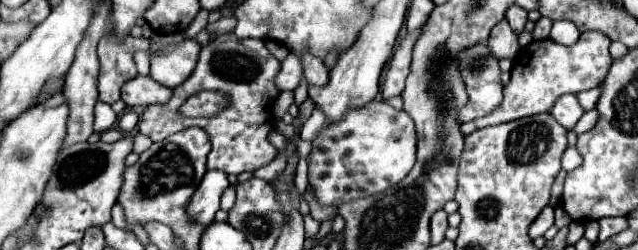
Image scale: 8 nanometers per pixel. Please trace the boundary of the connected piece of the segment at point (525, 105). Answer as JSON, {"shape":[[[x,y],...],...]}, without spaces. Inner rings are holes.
{"shape":[[[585,31],[581,33],[579,41],[571,47],[559,45],[551,39],[533,41],[527,47],[523,47],[517,53],[517,59],[511,69],[511,81],[503,89],[503,103],[499,109],[489,113],[483,119],[475,119],[461,125],[463,135],[469,135],[477,129],[501,125],[507,121],[515,121],[521,117],[531,117],[539,113],[549,113],[551,105],[565,95],[565,93],[579,93],[593,89],[603,83],[603,77],[607,77],[607,69],[611,67],[611,55],[609,55],[609,37],[603,37],[599,31]]]}

